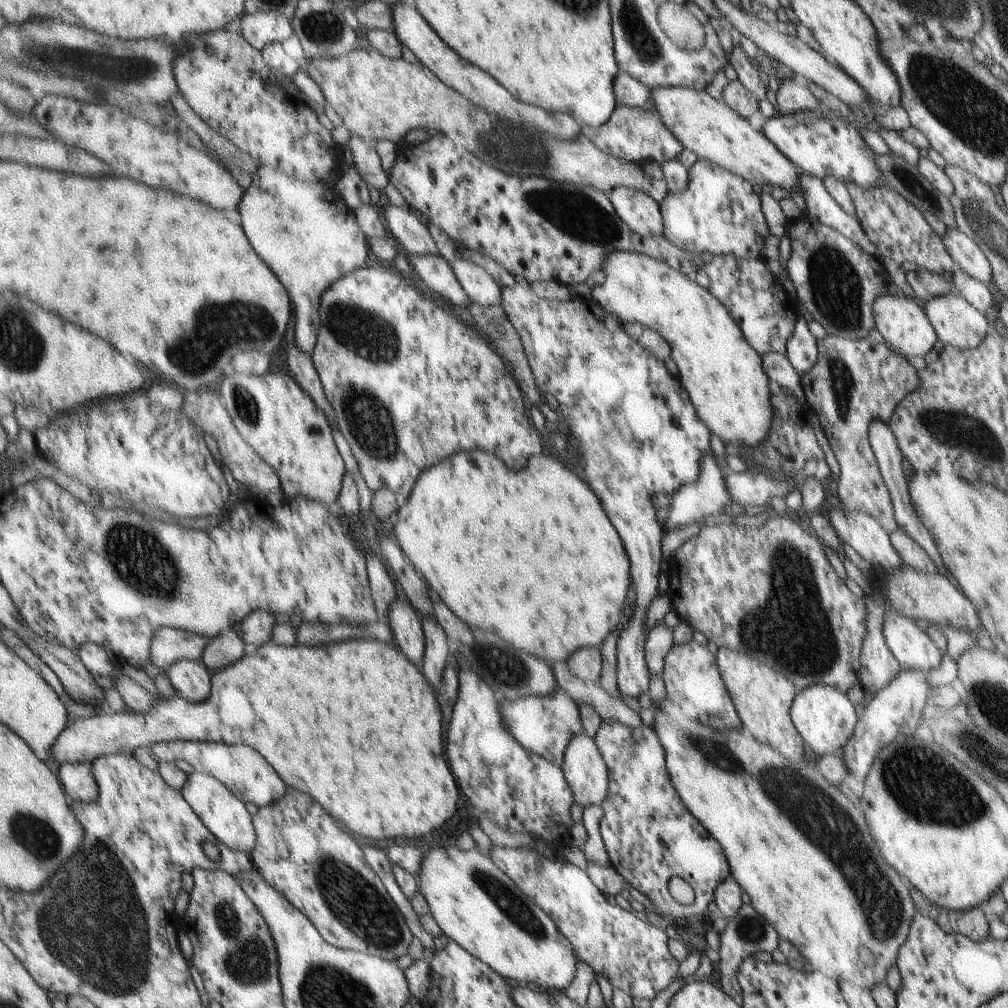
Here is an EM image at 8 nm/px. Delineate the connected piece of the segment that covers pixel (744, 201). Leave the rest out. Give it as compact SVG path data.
M703 159L696 161L688 168L685 190L669 193L659 203L663 216L663 237L677 246L682 253L698 256L705 251L712 255L735 255L746 259L764 258L764 238L770 234L764 216L759 210L759 198L751 190L749 181L744 177L722 169Z

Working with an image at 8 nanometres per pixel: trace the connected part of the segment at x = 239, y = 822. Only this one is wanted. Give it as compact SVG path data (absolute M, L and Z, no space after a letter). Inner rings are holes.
M190 770L190 781L181 791L193 810L205 821L217 838L234 851L245 853L249 858L257 846L256 828L247 804L239 798L222 780L203 772Z

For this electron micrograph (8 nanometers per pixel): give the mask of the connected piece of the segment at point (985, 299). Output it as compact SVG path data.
M961 269L952 272L950 282L953 289L979 312L987 312L991 306L995 306L991 295L993 292L987 289L987 284L967 276Z

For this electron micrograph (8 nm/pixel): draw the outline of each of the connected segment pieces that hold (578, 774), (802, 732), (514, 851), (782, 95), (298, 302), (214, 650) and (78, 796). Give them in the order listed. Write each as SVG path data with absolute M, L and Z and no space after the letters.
M585 732L573 735L564 754L564 769L568 783L572 786L574 803L583 807L600 806L608 792L608 769L595 740L590 739Z
M811 685L796 692L788 713L805 746L809 746L819 757L841 755L856 726L855 708L851 710L851 702L845 698L845 694L831 685Z
M493 845L490 856L529 898L552 916L573 945L574 957L585 962L594 975L603 976L612 988L619 988L630 998L651 1001L677 976L679 963L673 955L667 956L663 932L625 912L617 903L607 903L585 870L579 870L568 861L551 860L527 847Z
M792 74L792 78L778 80L778 84L779 88L775 94L779 114L792 115L807 110L820 114L821 106L807 89L805 81Z
M260 164L254 173L253 184L244 192L241 199L240 219L245 224L245 232L249 240L253 240L253 248L261 254L265 262L277 270L277 276L285 280L285 288L293 299L295 322L294 340L304 353L314 353L320 331L320 307L322 297L341 277L365 267L368 263L370 248L367 236L359 226L355 210L345 202L336 203L327 200L325 190L317 181L306 181L287 174L281 168Z
M234 628L211 640L203 658L203 663L211 673L229 668L246 657L246 642Z
M65 763L59 766L59 778L73 801L95 802L100 795L91 763Z

